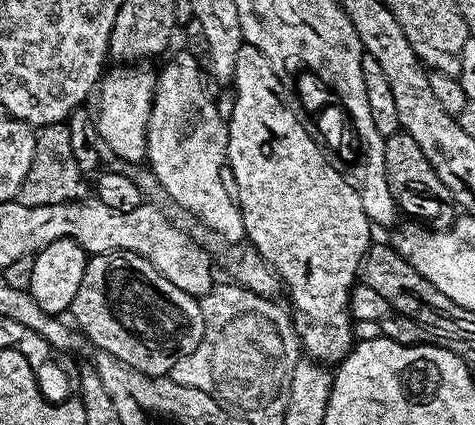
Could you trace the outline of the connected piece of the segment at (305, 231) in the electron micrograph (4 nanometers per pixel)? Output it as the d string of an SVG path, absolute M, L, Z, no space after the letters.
M246 45L237 53L234 87L235 104L226 120L226 166L234 197L243 215L246 242L282 280L285 295L287 293L291 298L289 307L302 350L317 363L338 365L353 346L353 318L348 307L351 290L361 275L363 257L373 242L373 224L365 209L361 209L361 197L357 197L353 185L334 171L333 165L312 144L310 133L298 123L292 104L287 102L284 80L273 73L273 65L269 65L265 53Z

